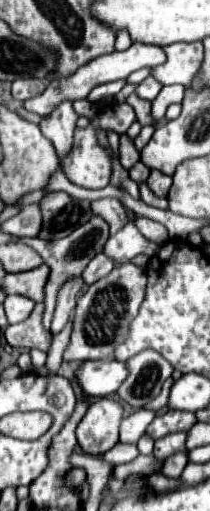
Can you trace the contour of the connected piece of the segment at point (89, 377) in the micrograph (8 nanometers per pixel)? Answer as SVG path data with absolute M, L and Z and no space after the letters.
M89 361L77 371L81 389L93 397L115 395L127 379L129 369L123 361Z

